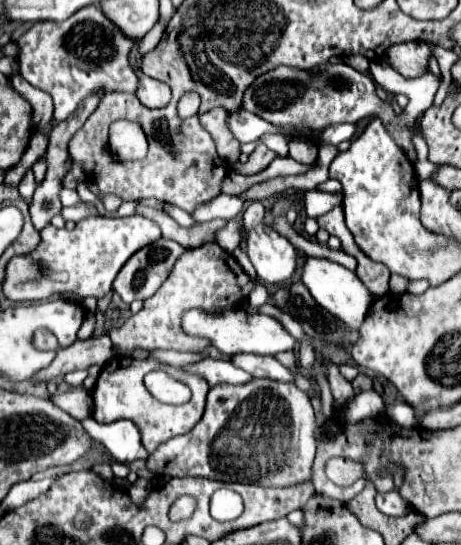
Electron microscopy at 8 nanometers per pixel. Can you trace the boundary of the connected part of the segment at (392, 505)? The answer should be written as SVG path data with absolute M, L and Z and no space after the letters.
M397 481L393 491L377 493L375 503L377 503L377 509L379 509L383 515L389 515L389 517L401 517L401 515L407 515L407 513L409 513L411 505L399 495L399 491L397 491L399 487L401 487L401 483Z

